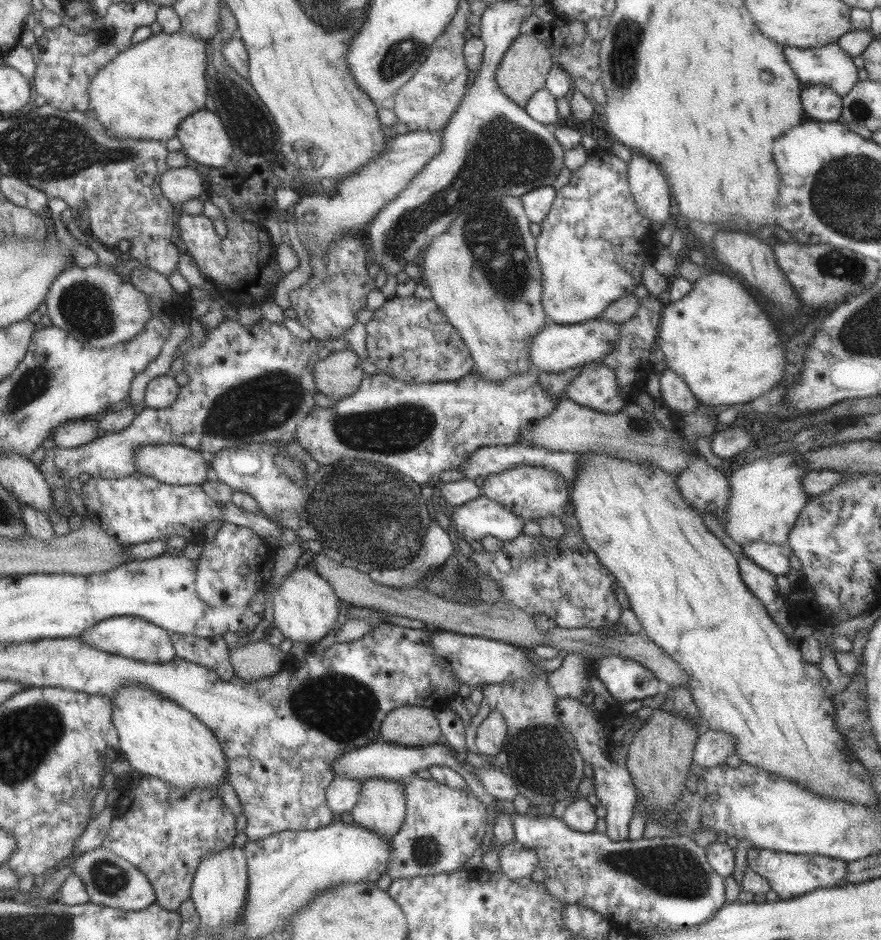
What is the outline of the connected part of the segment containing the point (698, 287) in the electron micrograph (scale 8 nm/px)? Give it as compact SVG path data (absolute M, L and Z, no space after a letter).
M708 273L706 276L699 278L694 282L694 287L690 293L687 293L684 298L674 303L667 303L663 307L663 317L659 326L659 336L656 345L664 352L663 366L672 369L682 380L690 387L694 396L706 406L718 406L718 404L738 404L744 402L752 402L755 398L762 396L765 392L775 388L783 379L786 370L786 351L787 346L784 346L780 332L776 330L772 318L768 314L764 314L766 308L764 304L738 280L732 276L726 276L726 273Z

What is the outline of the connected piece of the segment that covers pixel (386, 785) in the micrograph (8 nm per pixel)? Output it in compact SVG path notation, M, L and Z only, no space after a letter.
M384 778L362 780L358 802L351 810L355 822L379 832L382 840L392 840L407 813L404 784Z

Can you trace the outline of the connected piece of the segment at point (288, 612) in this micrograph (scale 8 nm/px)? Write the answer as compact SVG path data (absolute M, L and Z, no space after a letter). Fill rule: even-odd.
M296 569L274 594L274 621L280 632L293 642L314 644L330 630L334 630L338 617L344 615L345 604L338 598L332 585L316 571Z

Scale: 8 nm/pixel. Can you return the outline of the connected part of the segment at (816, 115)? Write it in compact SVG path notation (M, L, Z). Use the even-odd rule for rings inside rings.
M808 85L800 93L802 108L808 118L818 121L838 121L843 111L843 97L828 85Z

